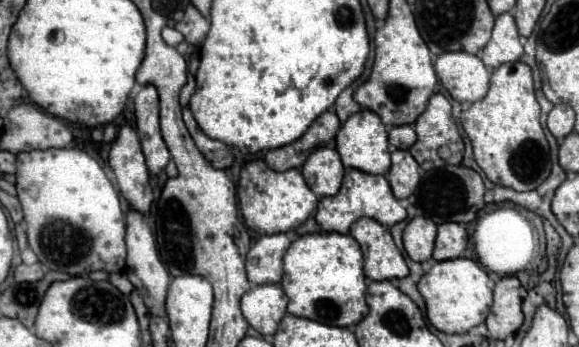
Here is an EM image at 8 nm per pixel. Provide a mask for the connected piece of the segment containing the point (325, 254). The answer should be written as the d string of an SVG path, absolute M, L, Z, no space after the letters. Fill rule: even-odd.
M326 231L298 237L284 255L284 273L280 285L290 299L290 315L336 327L356 325L366 317L364 257L354 237Z

